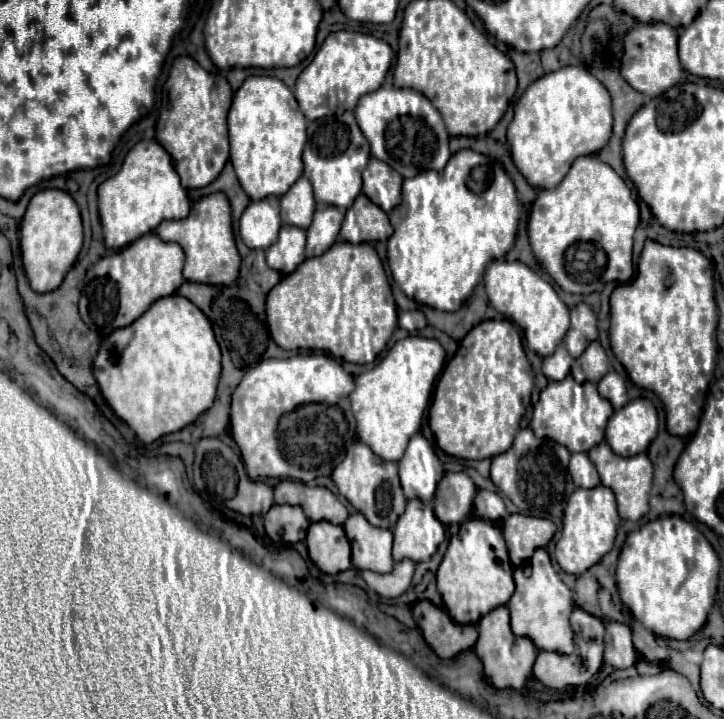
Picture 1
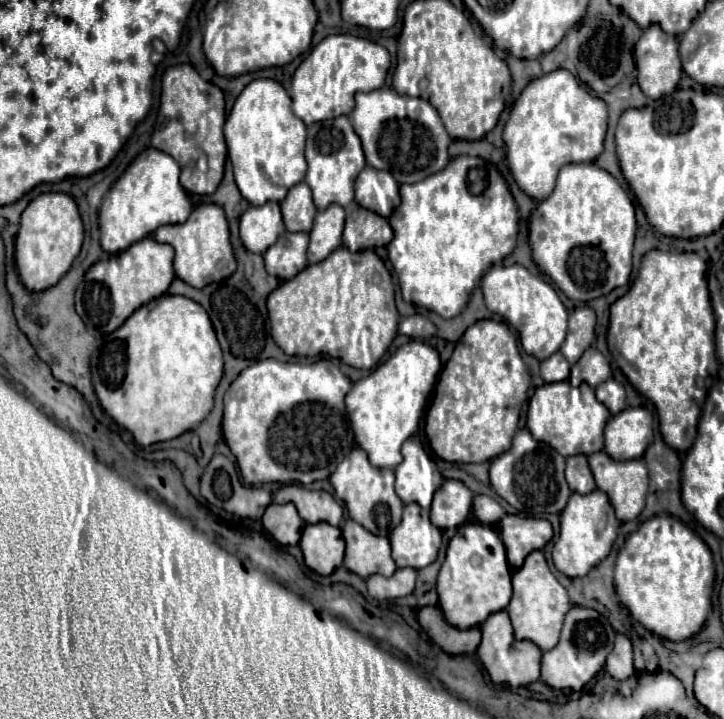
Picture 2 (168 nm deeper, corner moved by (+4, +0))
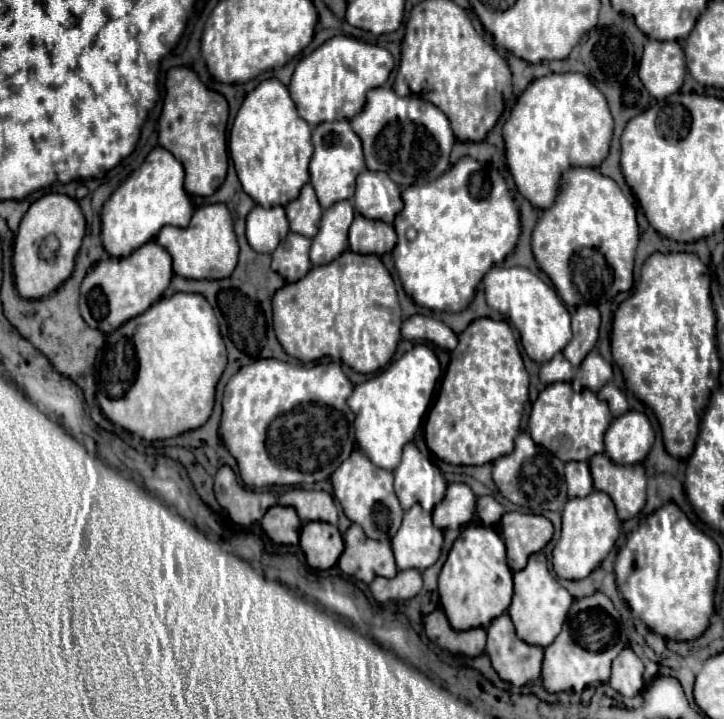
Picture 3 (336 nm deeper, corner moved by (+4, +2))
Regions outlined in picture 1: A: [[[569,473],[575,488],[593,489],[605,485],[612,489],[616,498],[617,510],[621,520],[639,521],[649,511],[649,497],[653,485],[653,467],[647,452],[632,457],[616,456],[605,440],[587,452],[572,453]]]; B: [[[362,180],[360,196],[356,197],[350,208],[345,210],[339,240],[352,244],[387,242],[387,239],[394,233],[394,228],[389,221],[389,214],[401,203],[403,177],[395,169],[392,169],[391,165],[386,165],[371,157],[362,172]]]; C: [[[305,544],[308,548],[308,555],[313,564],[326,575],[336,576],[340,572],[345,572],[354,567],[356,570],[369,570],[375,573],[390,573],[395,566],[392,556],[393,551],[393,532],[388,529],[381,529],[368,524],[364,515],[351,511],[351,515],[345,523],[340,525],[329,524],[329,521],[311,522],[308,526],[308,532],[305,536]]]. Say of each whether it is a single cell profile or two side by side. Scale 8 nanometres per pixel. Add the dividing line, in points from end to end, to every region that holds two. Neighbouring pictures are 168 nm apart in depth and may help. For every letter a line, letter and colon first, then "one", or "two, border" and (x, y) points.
A: two, border (587, 452), (595, 468), (601, 484)
B: two, border (361, 194), (363, 193), (388, 214)
C: two, border (341, 525), (350, 546), (350, 559), (353, 566)

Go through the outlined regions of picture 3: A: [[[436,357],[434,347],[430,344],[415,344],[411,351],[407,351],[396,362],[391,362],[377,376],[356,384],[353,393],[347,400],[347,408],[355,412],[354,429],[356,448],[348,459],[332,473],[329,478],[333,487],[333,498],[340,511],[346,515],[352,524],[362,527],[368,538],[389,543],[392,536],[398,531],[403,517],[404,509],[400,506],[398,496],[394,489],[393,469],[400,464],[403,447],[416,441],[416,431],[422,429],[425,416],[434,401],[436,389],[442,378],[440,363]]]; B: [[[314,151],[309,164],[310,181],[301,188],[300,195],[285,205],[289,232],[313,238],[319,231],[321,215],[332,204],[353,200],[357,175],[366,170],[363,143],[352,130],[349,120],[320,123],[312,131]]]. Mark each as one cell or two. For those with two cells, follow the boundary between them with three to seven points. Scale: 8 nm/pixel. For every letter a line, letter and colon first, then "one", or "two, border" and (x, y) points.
A: two, border (356, 447), (375, 464), (392, 471)
B: two, border (309, 181), (319, 205), (323, 209)

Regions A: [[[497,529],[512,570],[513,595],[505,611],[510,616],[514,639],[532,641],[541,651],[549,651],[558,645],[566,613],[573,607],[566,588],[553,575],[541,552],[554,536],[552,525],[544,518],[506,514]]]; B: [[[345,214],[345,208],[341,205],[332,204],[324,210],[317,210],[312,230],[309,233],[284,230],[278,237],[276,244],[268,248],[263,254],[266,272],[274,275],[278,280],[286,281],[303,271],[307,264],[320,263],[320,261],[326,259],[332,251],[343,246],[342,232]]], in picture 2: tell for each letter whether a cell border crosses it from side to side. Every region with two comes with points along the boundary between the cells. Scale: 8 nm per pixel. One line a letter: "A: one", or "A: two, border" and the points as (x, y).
A: two, border (540, 550), (533, 550), (523, 560), (522, 564), (512, 571)
B: two, border (309, 233), (306, 247), (307, 263)

